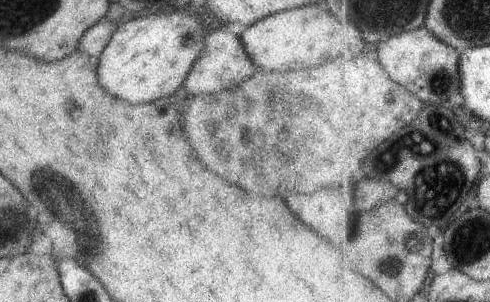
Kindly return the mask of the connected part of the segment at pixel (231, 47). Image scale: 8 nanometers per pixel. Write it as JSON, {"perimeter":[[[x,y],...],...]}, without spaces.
{"perimeter":[[[220,26],[206,32],[200,56],[190,64],[190,70],[181,85],[188,94],[214,94],[220,90],[234,88],[257,70],[252,60],[246,56],[246,50],[240,39],[233,33],[227,32],[225,26]]]}

